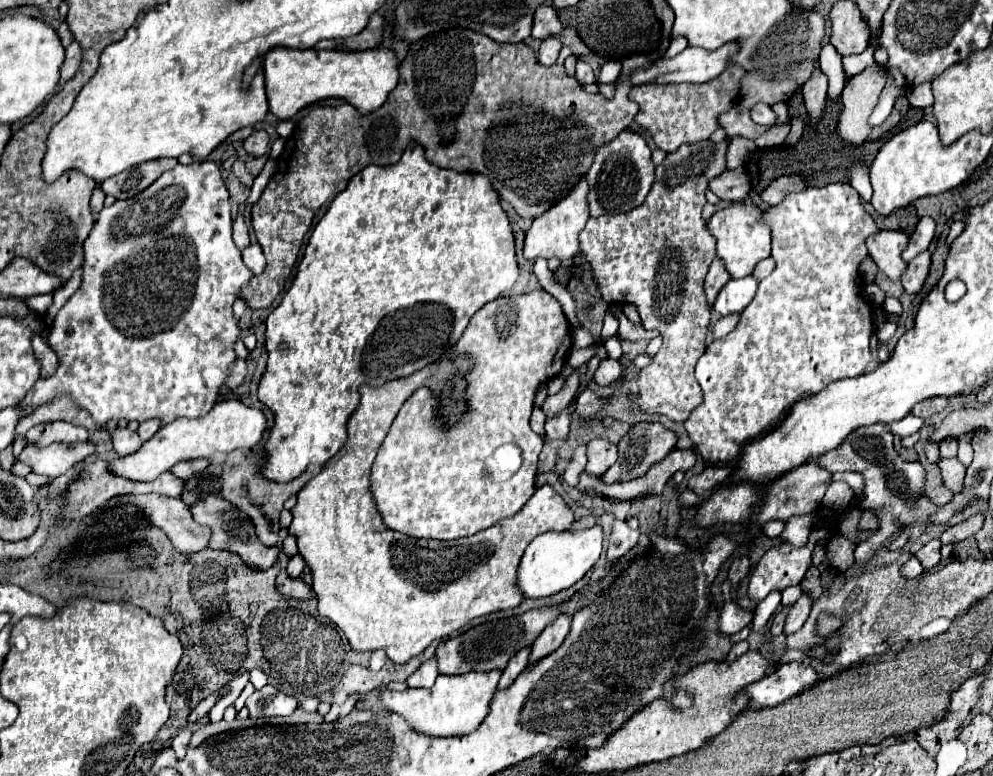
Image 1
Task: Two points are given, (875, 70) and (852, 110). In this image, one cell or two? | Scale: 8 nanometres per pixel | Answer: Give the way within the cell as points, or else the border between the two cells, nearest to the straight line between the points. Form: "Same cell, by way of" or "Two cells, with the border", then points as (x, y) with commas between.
Same cell, by way of (866, 90)

